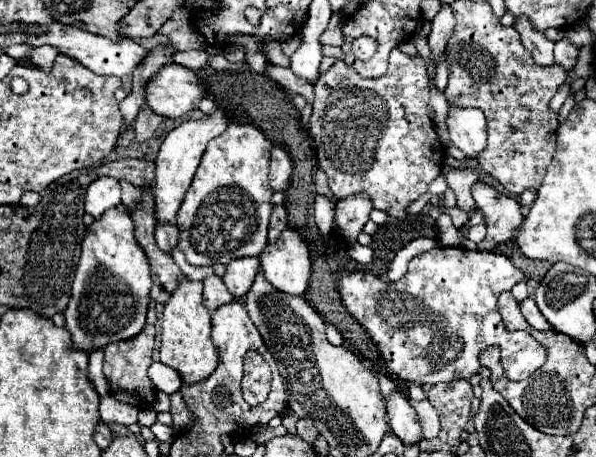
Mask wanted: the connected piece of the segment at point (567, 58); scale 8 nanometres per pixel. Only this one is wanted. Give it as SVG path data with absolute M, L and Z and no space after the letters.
M567 38L555 42L555 62L563 68L573 68L579 56L579 46L571 44Z

